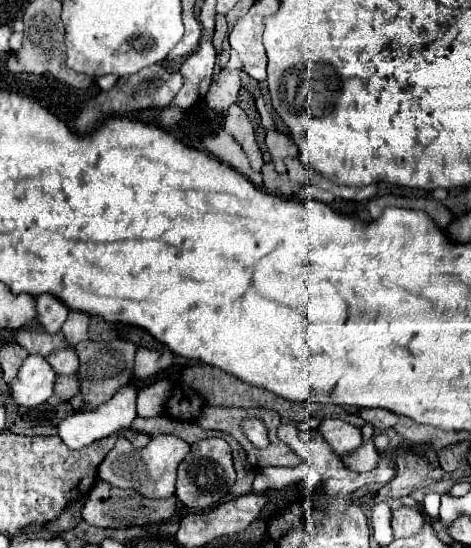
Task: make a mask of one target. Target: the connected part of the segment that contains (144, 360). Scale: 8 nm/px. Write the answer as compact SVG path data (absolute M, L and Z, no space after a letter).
M137 349L135 357L135 377L151 377L157 371L163 371L173 365L173 353L169 349L155 351L155 349Z

